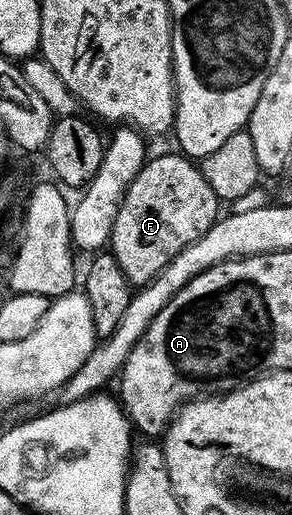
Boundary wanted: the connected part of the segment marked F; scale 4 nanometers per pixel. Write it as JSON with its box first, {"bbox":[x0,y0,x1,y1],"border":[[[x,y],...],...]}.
{"bbox":[108,154,220,289],"border":[[[181,154],[158,155],[155,159],[145,160],[140,173],[126,187],[126,195],[118,207],[116,221],[112,225],[112,233],[108,249],[120,261],[120,269],[124,269],[124,277],[128,277],[131,288],[137,289],[150,283],[163,269],[188,245],[192,245],[220,218],[220,200],[212,193],[212,185],[204,181],[202,168],[195,160]]]}

